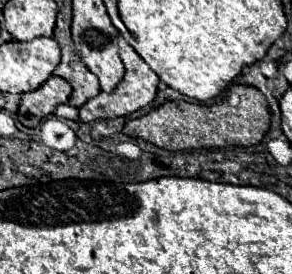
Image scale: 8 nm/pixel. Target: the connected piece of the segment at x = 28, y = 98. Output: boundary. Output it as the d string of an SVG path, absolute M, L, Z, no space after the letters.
M52 75L36 91L22 93L18 121L26 127L38 127L40 121L54 113L60 103L66 103L72 93L72 87L66 79Z

